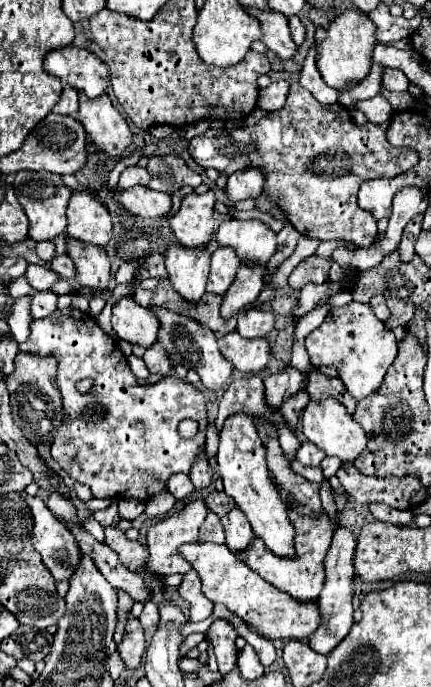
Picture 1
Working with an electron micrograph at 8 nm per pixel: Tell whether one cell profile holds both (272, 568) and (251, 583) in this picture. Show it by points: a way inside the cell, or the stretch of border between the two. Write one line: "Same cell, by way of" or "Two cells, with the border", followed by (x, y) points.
Two cells, with the border (241, 556), (242, 561), (251, 570), (262, 575), (277, 590), (288, 593), (288, 597), (296, 599), (296, 601), (304, 602), (305, 604), (315, 604)

